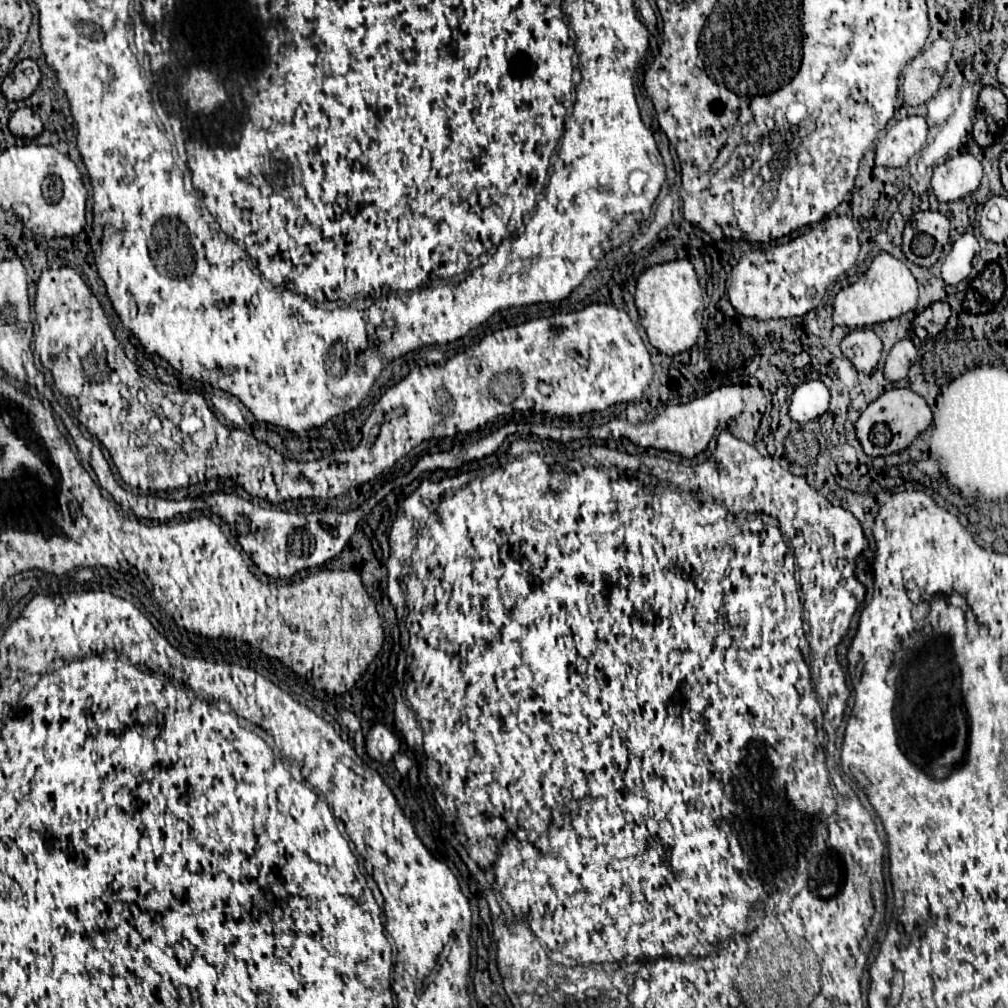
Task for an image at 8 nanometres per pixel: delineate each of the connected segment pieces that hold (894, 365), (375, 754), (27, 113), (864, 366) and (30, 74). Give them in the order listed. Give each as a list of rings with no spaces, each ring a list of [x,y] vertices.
[[[905,338],[901,342],[897,342],[885,362],[885,378],[891,382],[897,382],[901,378],[907,376],[911,364],[917,360],[917,348],[911,342],[911,338]]]
[[[375,724],[365,738],[367,754],[377,762],[389,762],[399,752],[400,744],[398,735],[385,724]]]
[[[19,108],[13,112],[13,116],[9,118],[9,130],[13,136],[19,136],[19,138],[37,138],[43,130],[43,124],[41,124],[41,118],[35,110],[31,108]]]
[[[855,330],[843,338],[841,350],[857,370],[871,372],[881,358],[883,344],[873,330]]]
[[[21,60],[15,64],[11,74],[3,80],[1,90],[7,100],[25,100],[29,98],[41,80],[41,70],[33,60]]]

